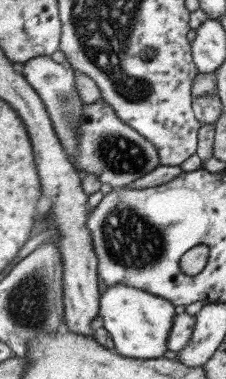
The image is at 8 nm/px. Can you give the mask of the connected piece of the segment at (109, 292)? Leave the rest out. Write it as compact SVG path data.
M113 284L103 289L97 313L103 321L102 328L107 330L112 339L112 350L115 353L123 357L150 360L163 357L169 328L175 315L174 308L164 298L125 284Z

